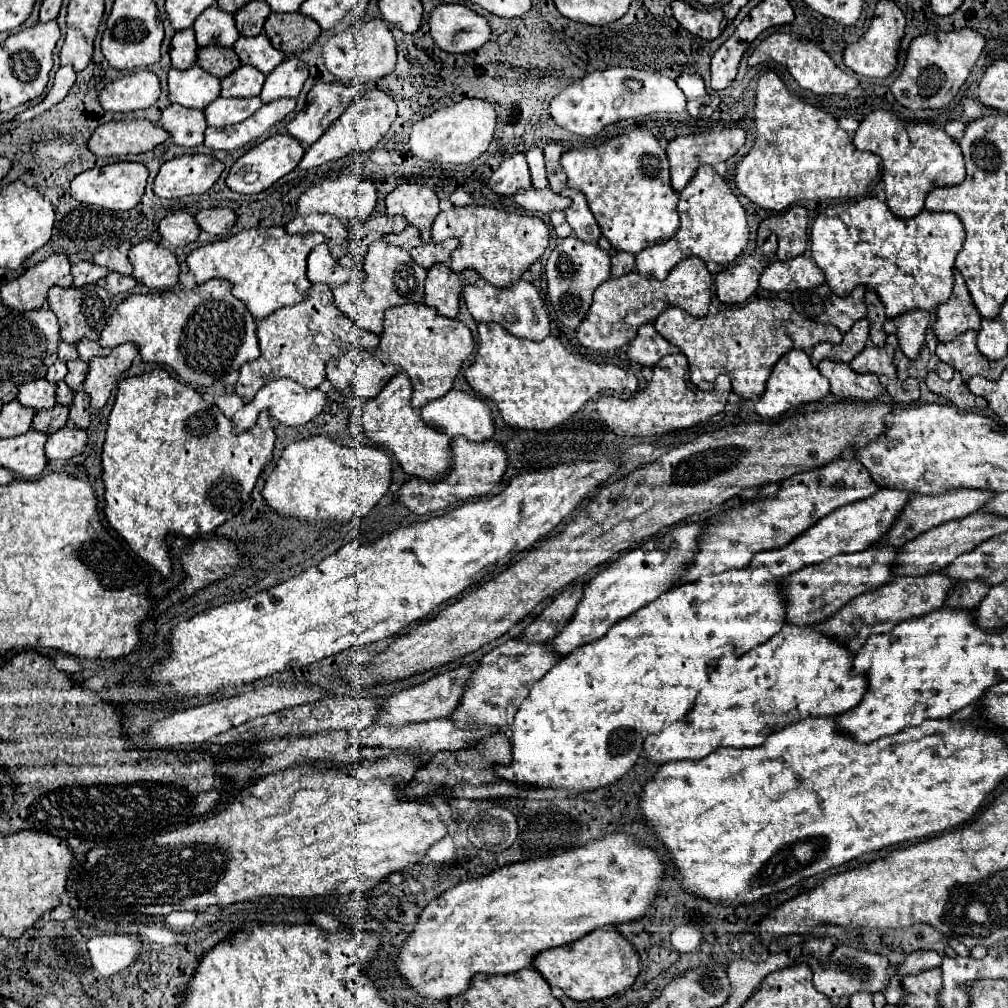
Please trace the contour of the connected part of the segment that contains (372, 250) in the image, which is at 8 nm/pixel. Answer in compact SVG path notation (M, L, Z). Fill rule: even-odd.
M376 240L370 244L368 254L364 258L364 270L366 270L366 280L360 284L342 284L334 290L334 302L336 308L350 316L360 328L380 334L382 332L382 320L384 312L394 306L404 306L404 304L414 304L424 300L424 280L426 280L426 270L418 266L408 252L402 248L396 248L392 244L386 244L384 240Z

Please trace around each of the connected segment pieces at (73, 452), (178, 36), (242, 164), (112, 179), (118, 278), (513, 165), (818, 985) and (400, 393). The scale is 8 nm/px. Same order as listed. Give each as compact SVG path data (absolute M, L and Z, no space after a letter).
M64 426L56 434L48 436L46 458L48 460L70 460L86 448L86 442L88 442L88 436L84 430Z
M180 30L172 38L172 66L178 70L188 70L198 62L198 44L194 40L194 30Z
M288 134L270 136L262 144L250 148L242 158L236 160L236 164L232 166L232 170L226 178L226 184L230 190L234 190L238 194L258 194L258 192L270 188L278 178L292 172L298 166L298 162L302 160L302 156L304 156L304 148L292 136L288 136Z
M114 162L104 168L92 168L88 172L82 172L80 176L76 176L76 180L72 180L70 194L72 194L72 198L76 198L78 202L84 202L84 204L102 206L108 210L132 210L144 194L146 178L148 178L148 170L144 168L144 164Z
M110 272L106 278L102 278L98 282L104 290L108 290L110 294L128 294L134 286L136 286L136 280L132 276L122 276L122 274L116 274L116 272Z
M514 154L500 164L500 168L490 176L488 186L496 194L512 196L520 188L530 188L530 170L524 154Z
M836 946L828 960L828 966L822 968L818 964L818 974L813 972L812 982L816 990L826 994L828 998L842 998L842 996L850 998L858 992L868 992L868 994L884 992L888 986L888 978L890 978L888 958L850 946Z
M404 372L396 374L374 400L368 400L364 404L361 418L357 418L357 412L353 414L352 410L348 430L356 441L359 440L359 432L362 432L375 445L388 448L408 476L424 478L428 482L438 482L452 468L450 436L424 424L420 412L412 408L410 396L412 396L410 378Z

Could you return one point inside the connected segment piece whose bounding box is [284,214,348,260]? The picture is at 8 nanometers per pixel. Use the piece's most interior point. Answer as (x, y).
(335, 232)

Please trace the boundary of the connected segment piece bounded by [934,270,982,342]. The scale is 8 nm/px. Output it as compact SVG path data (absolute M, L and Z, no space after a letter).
M954 272L954 292L946 304L940 304L936 308L936 324L934 324L934 336L938 342L952 342L956 336L964 334L966 330L978 330L980 328L980 314L968 294L966 282L962 274Z

